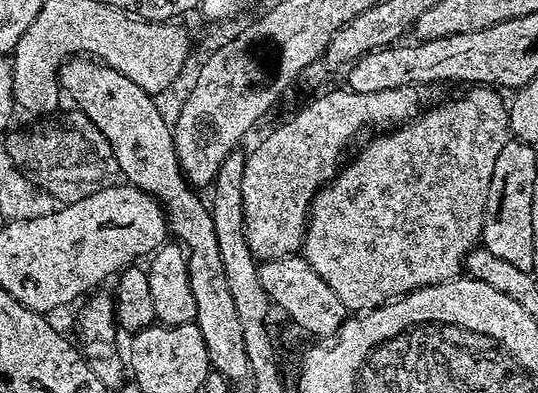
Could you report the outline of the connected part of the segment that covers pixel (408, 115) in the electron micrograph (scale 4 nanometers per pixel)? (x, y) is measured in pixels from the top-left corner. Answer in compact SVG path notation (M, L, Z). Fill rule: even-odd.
M413 85L372 93L358 93L352 89L340 87L305 106L296 117L289 118L284 125L277 126L252 153L249 153L243 180L243 202L245 203L247 242L256 258L260 262L265 262L298 254L303 248L303 238L307 236L311 204L316 194L336 176L340 168L339 156L346 151L347 144L362 129L367 129L370 125L376 125L379 131L387 131L392 127L415 120L428 104L426 103L427 93L426 88Z

